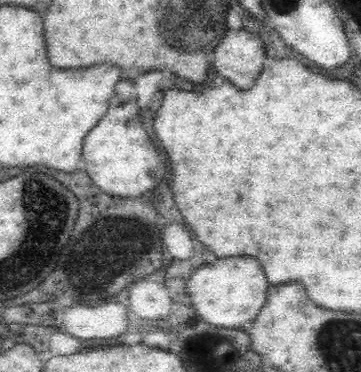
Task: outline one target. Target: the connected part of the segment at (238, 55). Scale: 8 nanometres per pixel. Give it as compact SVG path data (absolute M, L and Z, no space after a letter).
M246 29L226 31L209 55L209 64L214 66L219 80L246 90L252 86L258 72L264 67L263 42Z

